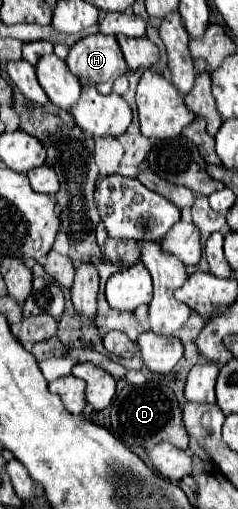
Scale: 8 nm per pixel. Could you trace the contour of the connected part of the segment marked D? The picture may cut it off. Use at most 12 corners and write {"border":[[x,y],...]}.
{"border":[[162,383],[124,387],[110,409],[128,447],[188,449],[176,395]]}

